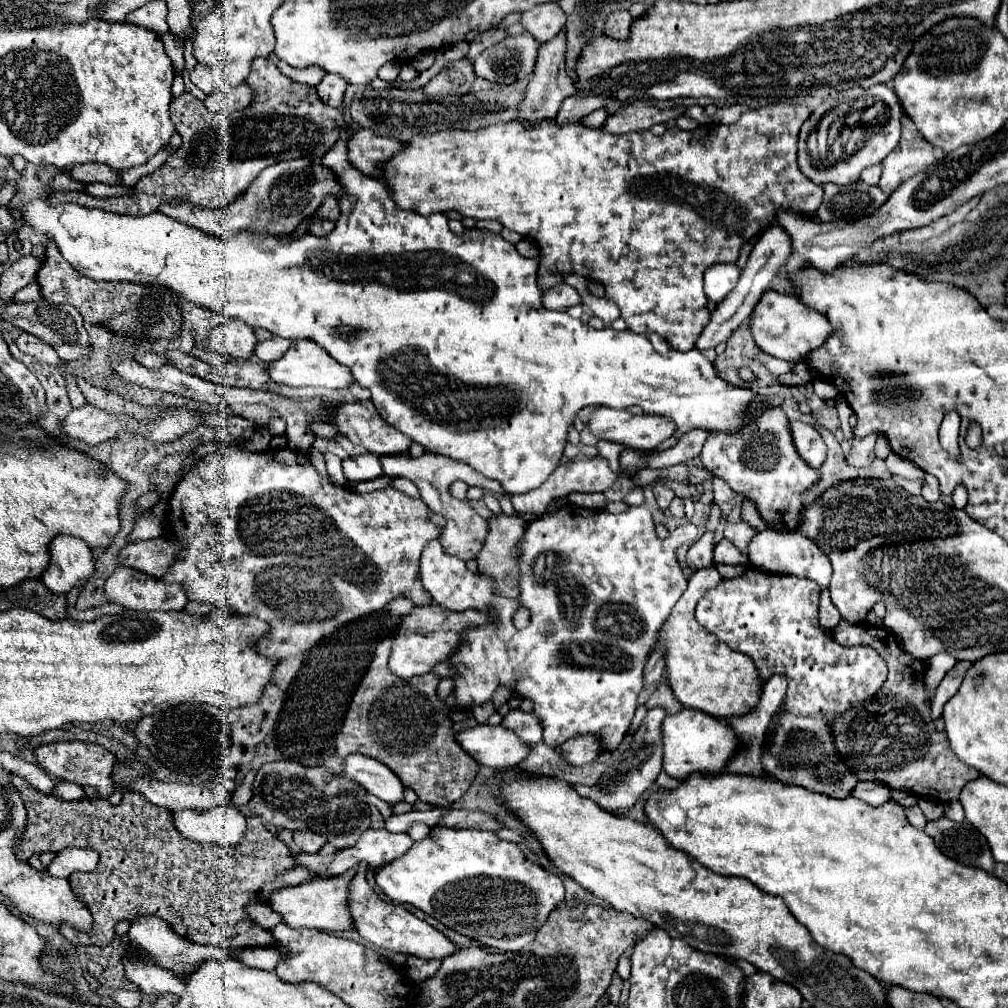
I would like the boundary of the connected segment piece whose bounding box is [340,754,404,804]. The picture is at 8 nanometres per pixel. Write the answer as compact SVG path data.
M348 754L342 758L342 772L344 778L364 786L370 794L378 796L388 804L402 802L404 784L400 778L378 760L364 756L364 754Z

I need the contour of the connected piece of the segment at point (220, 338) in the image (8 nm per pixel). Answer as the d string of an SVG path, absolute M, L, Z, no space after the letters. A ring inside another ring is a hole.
M228 318L224 324L216 326L208 334L208 350L216 354L228 354L236 360L250 358L256 346L256 336L246 322Z

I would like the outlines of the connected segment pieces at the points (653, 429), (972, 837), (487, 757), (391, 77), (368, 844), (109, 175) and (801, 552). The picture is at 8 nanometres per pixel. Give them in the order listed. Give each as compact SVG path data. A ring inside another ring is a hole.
M596 408L590 414L590 420L586 424L586 428L598 438L598 440L608 440L608 442L616 442L622 446L628 446L632 450L652 451L657 448L663 440L671 437L676 426L671 418L665 416L632 416L628 410L612 410L612 408Z
M940 818L940 820L928 822L924 832L938 842L942 854L946 854L948 858L992 872L994 858L988 848L988 842L984 848L984 836L968 822L956 824L948 818ZM962 830L966 830L966 836Z
M474 726L456 734L456 742L478 764L488 768L514 768L530 752L514 732L502 726Z
M398 60L388 62L380 68L378 77L387 82L395 81L398 78L402 66L403 62L398 62Z
M366 830L356 842L356 846L342 850L332 860L328 872L338 876L354 868L358 862L368 862L370 868L378 870L380 866L386 866L388 862L400 858L400 854L406 854L412 844L414 840L408 834L392 834L388 830Z
M102 164L74 166L70 170L70 176L74 180L84 182L84 184L94 184L94 182L102 182L102 184L108 184L108 186L118 184L118 172L114 172L114 170L110 170L108 166L102 166Z
M766 530L756 534L748 544L748 562L760 570L772 572L772 574L792 574L800 578L808 578L816 582L822 590L828 588L832 566L828 556L808 538L796 532L778 532L778 530Z

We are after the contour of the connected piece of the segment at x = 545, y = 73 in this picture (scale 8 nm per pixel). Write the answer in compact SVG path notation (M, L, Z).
M564 30L556 34L556 38L540 44L538 48L538 58L536 58L536 68L532 72L532 78L526 86L524 100L518 104L518 120L528 122L528 126L538 126L542 120L554 120L556 112L562 104L564 98L576 94L574 90L574 79L566 72L566 36Z

